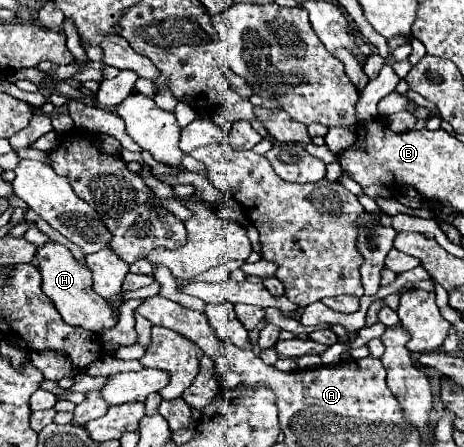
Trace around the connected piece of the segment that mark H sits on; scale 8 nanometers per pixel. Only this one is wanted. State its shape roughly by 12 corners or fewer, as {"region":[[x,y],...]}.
{"region":[[59,243],[35,253],[63,321],[101,333],[117,321],[91,269]]}

